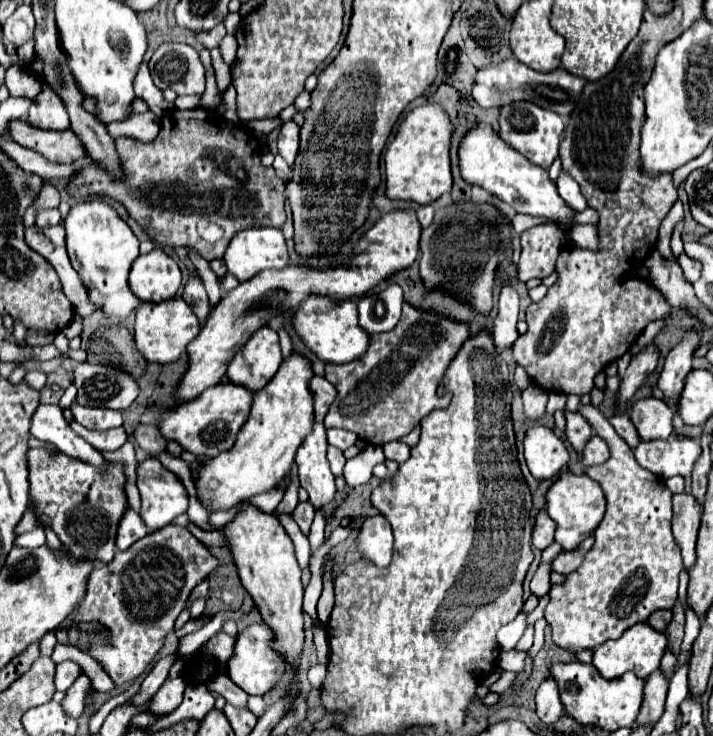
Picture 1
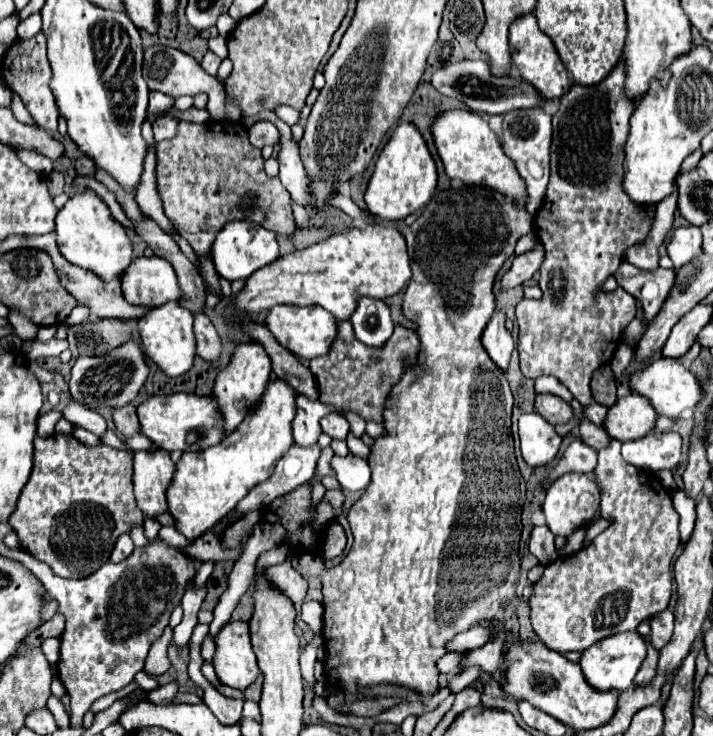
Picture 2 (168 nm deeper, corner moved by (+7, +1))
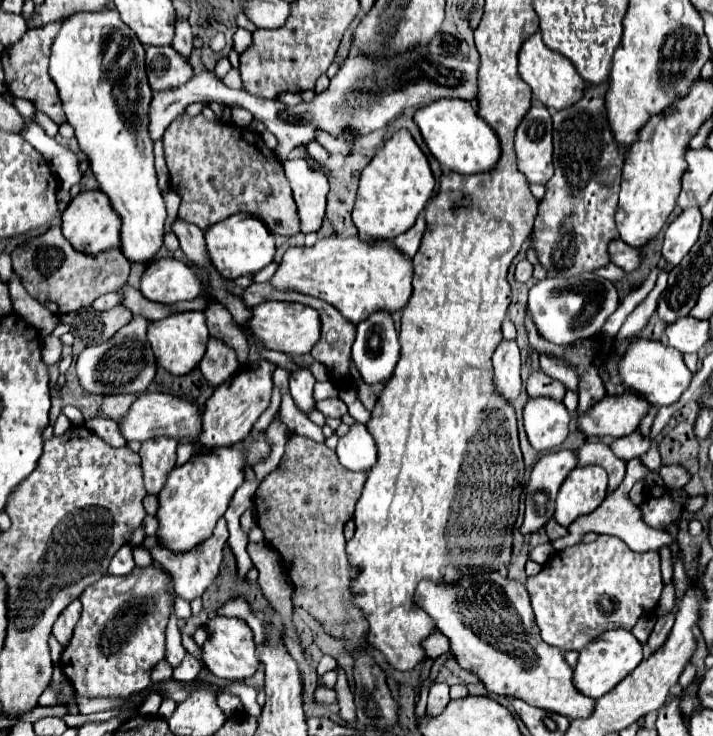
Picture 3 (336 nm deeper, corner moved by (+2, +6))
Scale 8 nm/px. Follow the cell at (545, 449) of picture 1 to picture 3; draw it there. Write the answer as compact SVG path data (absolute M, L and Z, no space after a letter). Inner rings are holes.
M536 397L524 405L524 429L536 451L560 447L568 435L572 415L562 401Z

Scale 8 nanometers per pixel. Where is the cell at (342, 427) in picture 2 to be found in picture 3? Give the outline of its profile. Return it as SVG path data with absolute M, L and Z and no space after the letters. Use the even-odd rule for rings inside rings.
M330 397L330 399L324 399L324 401L318 401L318 411L322 411L326 417L342 417L344 413L348 413L346 409L346 403L340 399L340 397Z

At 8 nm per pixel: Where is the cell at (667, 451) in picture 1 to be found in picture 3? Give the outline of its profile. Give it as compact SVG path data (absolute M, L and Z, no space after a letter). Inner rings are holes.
M638 431L632 433L632 435L626 435L626 437L620 437L620 439L612 439L610 445L612 453L624 461L628 459L634 459L634 457L640 457L642 453L648 451L650 447L650 439L642 437Z

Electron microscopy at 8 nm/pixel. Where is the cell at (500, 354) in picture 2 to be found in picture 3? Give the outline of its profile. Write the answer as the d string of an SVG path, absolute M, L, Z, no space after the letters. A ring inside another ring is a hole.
M502 341L502 345L494 351L492 357L494 363L494 391L506 399L508 403L514 403L522 391L522 379L520 379L520 351L516 341Z

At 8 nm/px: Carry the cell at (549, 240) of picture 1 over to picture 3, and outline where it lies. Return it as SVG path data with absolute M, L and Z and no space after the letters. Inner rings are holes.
M524 259L524 261L520 261L518 265L516 265L516 279L518 281L528 281L532 277L532 263L528 261L528 259Z

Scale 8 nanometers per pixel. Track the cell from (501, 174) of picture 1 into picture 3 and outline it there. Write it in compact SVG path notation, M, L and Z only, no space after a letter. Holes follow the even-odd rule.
M438 99L426 107L420 107L414 113L414 121L438 163L456 173L472 175L490 171L500 159L500 145L496 133L478 117L476 109L468 101Z

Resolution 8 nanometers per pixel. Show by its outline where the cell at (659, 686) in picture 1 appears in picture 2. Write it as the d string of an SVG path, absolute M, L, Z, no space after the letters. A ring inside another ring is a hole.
M649 644L649 654L647 654L645 662L641 664L641 670L637 672L635 686L647 686L655 678L655 674L657 674L657 660L659 660L659 652Z

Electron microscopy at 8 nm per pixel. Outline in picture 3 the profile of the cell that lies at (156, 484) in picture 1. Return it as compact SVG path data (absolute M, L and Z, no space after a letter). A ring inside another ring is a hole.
M172 437L148 439L142 443L140 457L144 469L144 485L150 495L158 495L158 491L166 483L168 473L174 469L176 447L178 443Z

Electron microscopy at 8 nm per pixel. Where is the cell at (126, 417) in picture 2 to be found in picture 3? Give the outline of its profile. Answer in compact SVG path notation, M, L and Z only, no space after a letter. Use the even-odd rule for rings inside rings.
M106 395L104 401L102 401L102 411L110 419L118 421L130 409L130 405L134 403L134 399L136 399L134 395Z

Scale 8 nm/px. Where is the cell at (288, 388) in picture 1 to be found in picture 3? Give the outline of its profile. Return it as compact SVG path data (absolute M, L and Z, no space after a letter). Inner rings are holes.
M260 435L256 441L246 437L242 443L234 447L218 447L206 453L198 453L192 457L192 473L190 461L182 467L174 467L170 471L168 481L164 483L162 491L158 493L158 531L156 539L160 547L170 549L172 553L184 553L194 549L214 531L216 521L226 513L226 507L234 495L234 491L244 481L244 469L268 455L266 437Z

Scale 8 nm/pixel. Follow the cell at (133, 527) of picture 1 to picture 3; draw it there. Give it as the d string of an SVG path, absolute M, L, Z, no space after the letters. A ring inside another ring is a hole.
M124 545L122 549L118 549L118 553L112 557L108 573L122 577L128 575L134 569L134 559L132 559L132 545Z

